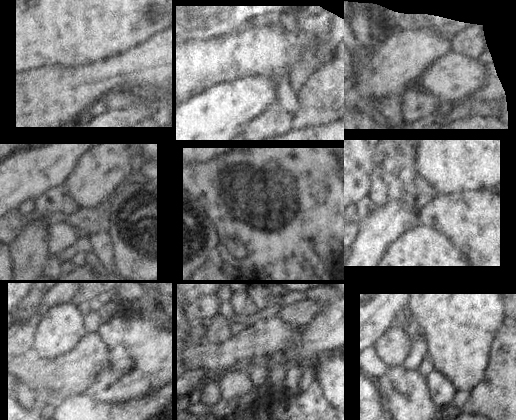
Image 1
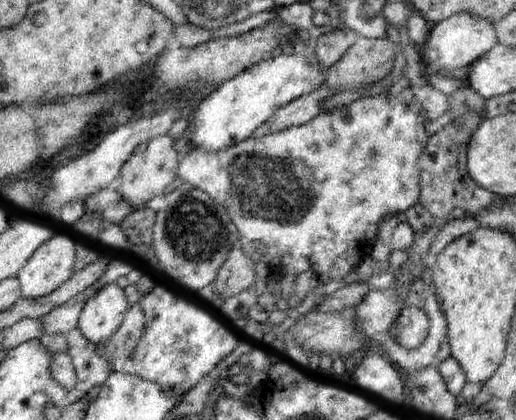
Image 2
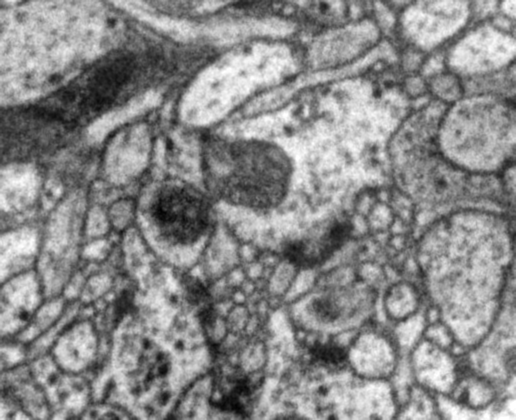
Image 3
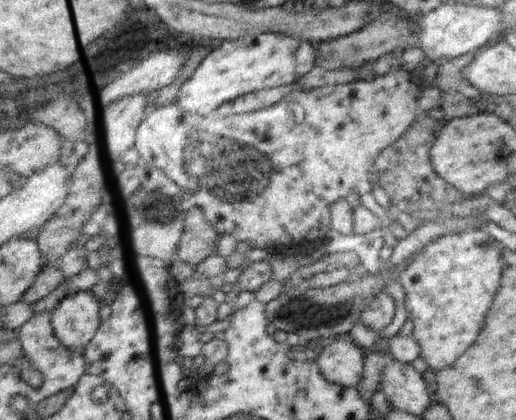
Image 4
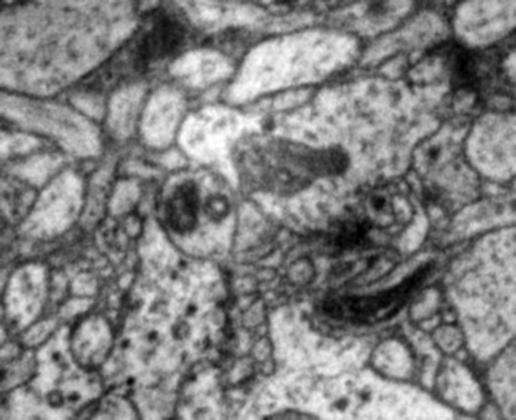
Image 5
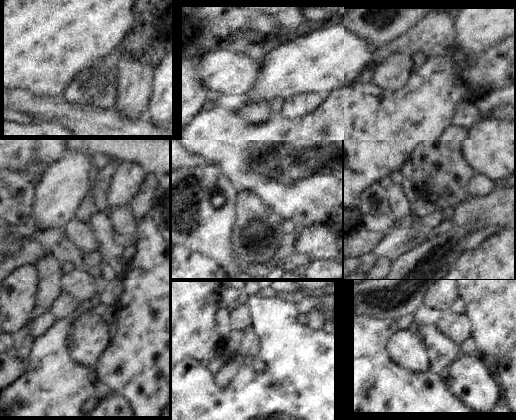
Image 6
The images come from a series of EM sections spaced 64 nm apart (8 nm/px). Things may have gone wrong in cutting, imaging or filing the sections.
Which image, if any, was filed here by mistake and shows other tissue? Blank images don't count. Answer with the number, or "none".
none

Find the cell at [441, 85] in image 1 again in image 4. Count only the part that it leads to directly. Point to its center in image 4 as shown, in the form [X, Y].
[500, 71]

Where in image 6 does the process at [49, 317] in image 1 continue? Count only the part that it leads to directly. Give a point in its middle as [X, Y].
[89, 337]

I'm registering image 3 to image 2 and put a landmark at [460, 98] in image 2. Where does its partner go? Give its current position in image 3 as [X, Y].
[430, 82]

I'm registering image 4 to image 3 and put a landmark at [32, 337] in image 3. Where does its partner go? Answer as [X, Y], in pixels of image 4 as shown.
[31, 303]

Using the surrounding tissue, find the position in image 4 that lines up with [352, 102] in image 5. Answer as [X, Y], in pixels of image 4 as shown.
[315, 105]

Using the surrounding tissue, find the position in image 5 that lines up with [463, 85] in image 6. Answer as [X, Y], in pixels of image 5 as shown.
[465, 76]

